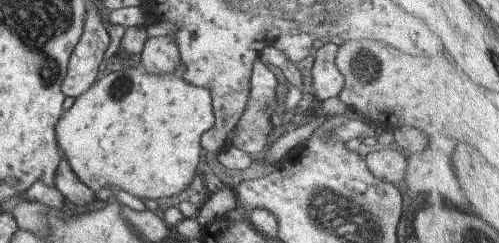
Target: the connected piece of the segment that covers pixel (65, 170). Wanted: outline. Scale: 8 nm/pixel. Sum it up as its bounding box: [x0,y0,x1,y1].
[55,157,96,207]

